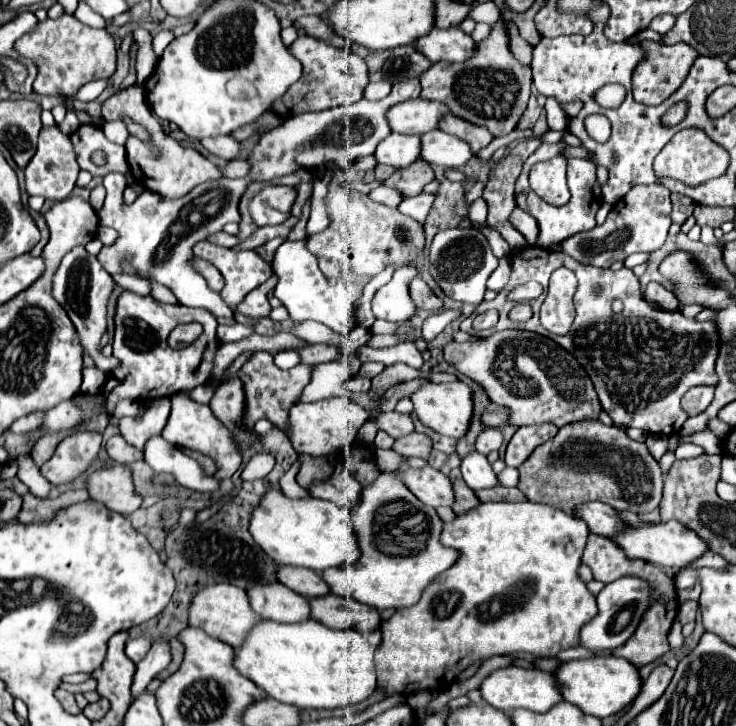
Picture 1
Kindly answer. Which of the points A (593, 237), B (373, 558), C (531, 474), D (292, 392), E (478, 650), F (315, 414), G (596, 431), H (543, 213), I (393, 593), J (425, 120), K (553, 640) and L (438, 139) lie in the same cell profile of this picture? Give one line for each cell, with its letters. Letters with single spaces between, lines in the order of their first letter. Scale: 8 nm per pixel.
A
B I
C G
D
E K
F
H
J
L

